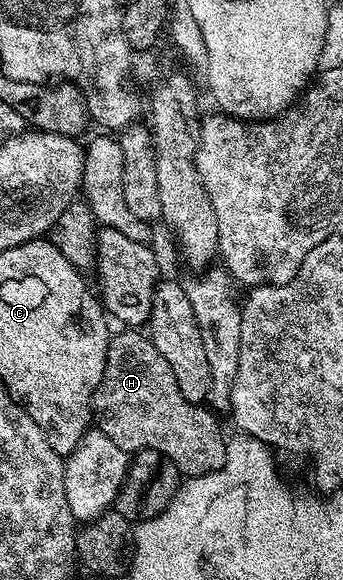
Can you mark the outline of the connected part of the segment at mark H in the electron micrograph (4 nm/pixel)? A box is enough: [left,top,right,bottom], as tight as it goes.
[93,329,226,476]

